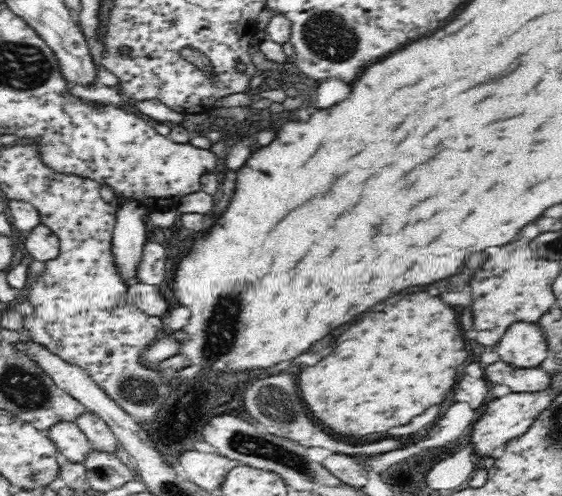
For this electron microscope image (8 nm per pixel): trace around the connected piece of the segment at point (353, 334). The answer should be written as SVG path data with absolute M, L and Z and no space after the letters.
M415 292L397 304L385 306L381 312L367 312L361 324L351 326L339 336L333 352L325 360L301 372L299 388L309 410L329 426L329 430L343 436L379 434L393 426L407 424L429 406L443 402L455 386L457 368L467 362L467 358L469 350L465 350L455 308L451 304L443 304L439 296Z

